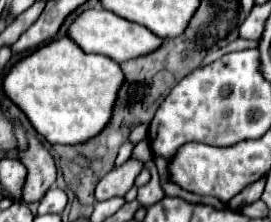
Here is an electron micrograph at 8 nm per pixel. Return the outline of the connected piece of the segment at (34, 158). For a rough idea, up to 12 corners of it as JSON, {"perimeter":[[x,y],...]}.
{"perimeter":[[37,136],[17,160],[27,168],[25,204],[41,200],[57,178],[53,156]]}

